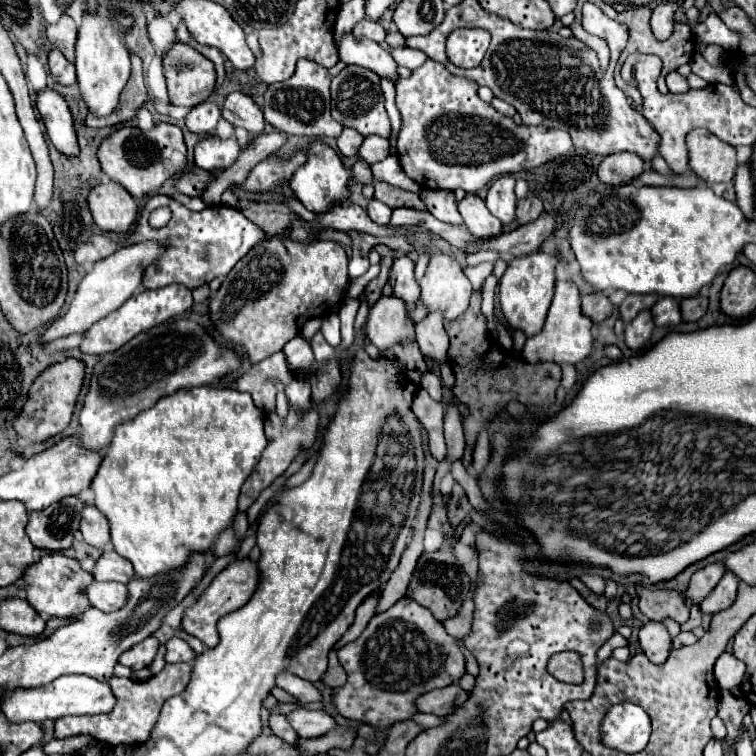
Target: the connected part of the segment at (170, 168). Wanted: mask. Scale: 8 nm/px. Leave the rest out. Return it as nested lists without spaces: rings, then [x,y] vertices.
[[[157,124],[149,132],[141,132],[137,126],[123,126],[101,142],[97,156],[103,172],[113,182],[119,182],[135,200],[143,200],[149,192],[161,188],[169,178],[179,176],[187,168],[183,132],[173,124]]]

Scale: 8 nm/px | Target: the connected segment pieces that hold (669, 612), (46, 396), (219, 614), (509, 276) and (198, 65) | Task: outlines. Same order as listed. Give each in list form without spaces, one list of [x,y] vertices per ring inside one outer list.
[[[643,584],[637,586],[639,592],[639,610],[655,622],[663,618],[675,618],[679,624],[689,618],[689,602],[681,590],[647,590]]]
[[[65,358],[43,370],[37,378],[37,384],[33,384],[33,392],[29,392],[29,404],[25,404],[21,416],[17,416],[15,420],[15,430],[19,438],[25,438],[29,442],[43,442],[49,436],[63,432],[69,426],[73,410],[77,406],[77,398],[83,388],[83,378],[85,362],[77,358]]]
[[[243,558],[243,560],[231,562],[225,570],[221,570],[215,576],[215,580],[209,584],[209,588],[201,594],[201,598],[191,608],[185,610],[183,622],[181,622],[183,630],[189,632],[189,634],[193,634],[193,636],[197,636],[209,648],[213,648],[219,642],[217,628],[215,628],[217,622],[219,622],[219,618],[223,618],[229,612],[235,612],[235,610],[243,608],[251,600],[251,596],[255,594],[259,580],[261,580],[261,572],[259,572],[259,564],[255,560]]]
[[[533,252],[529,256],[519,256],[509,262],[503,278],[499,280],[499,304],[511,330],[521,330],[527,338],[543,330],[555,288],[555,264],[557,258],[545,252]]]
[[[177,42],[165,54],[163,74],[173,106],[193,108],[215,90],[217,74],[213,62],[183,42]]]

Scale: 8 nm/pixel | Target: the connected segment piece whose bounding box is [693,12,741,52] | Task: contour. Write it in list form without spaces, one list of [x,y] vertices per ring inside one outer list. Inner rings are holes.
[[[711,12],[703,22],[693,26],[693,34],[697,42],[719,44],[729,52],[735,52],[741,46],[741,34],[725,28],[725,22],[715,12]]]

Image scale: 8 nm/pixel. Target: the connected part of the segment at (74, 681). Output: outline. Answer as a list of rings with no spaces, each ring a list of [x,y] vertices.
[[[61,676],[45,688],[13,690],[1,698],[3,714],[9,722],[43,722],[45,718],[57,720],[61,716],[83,716],[83,714],[109,714],[117,704],[117,698],[107,682],[99,682],[89,676]]]

